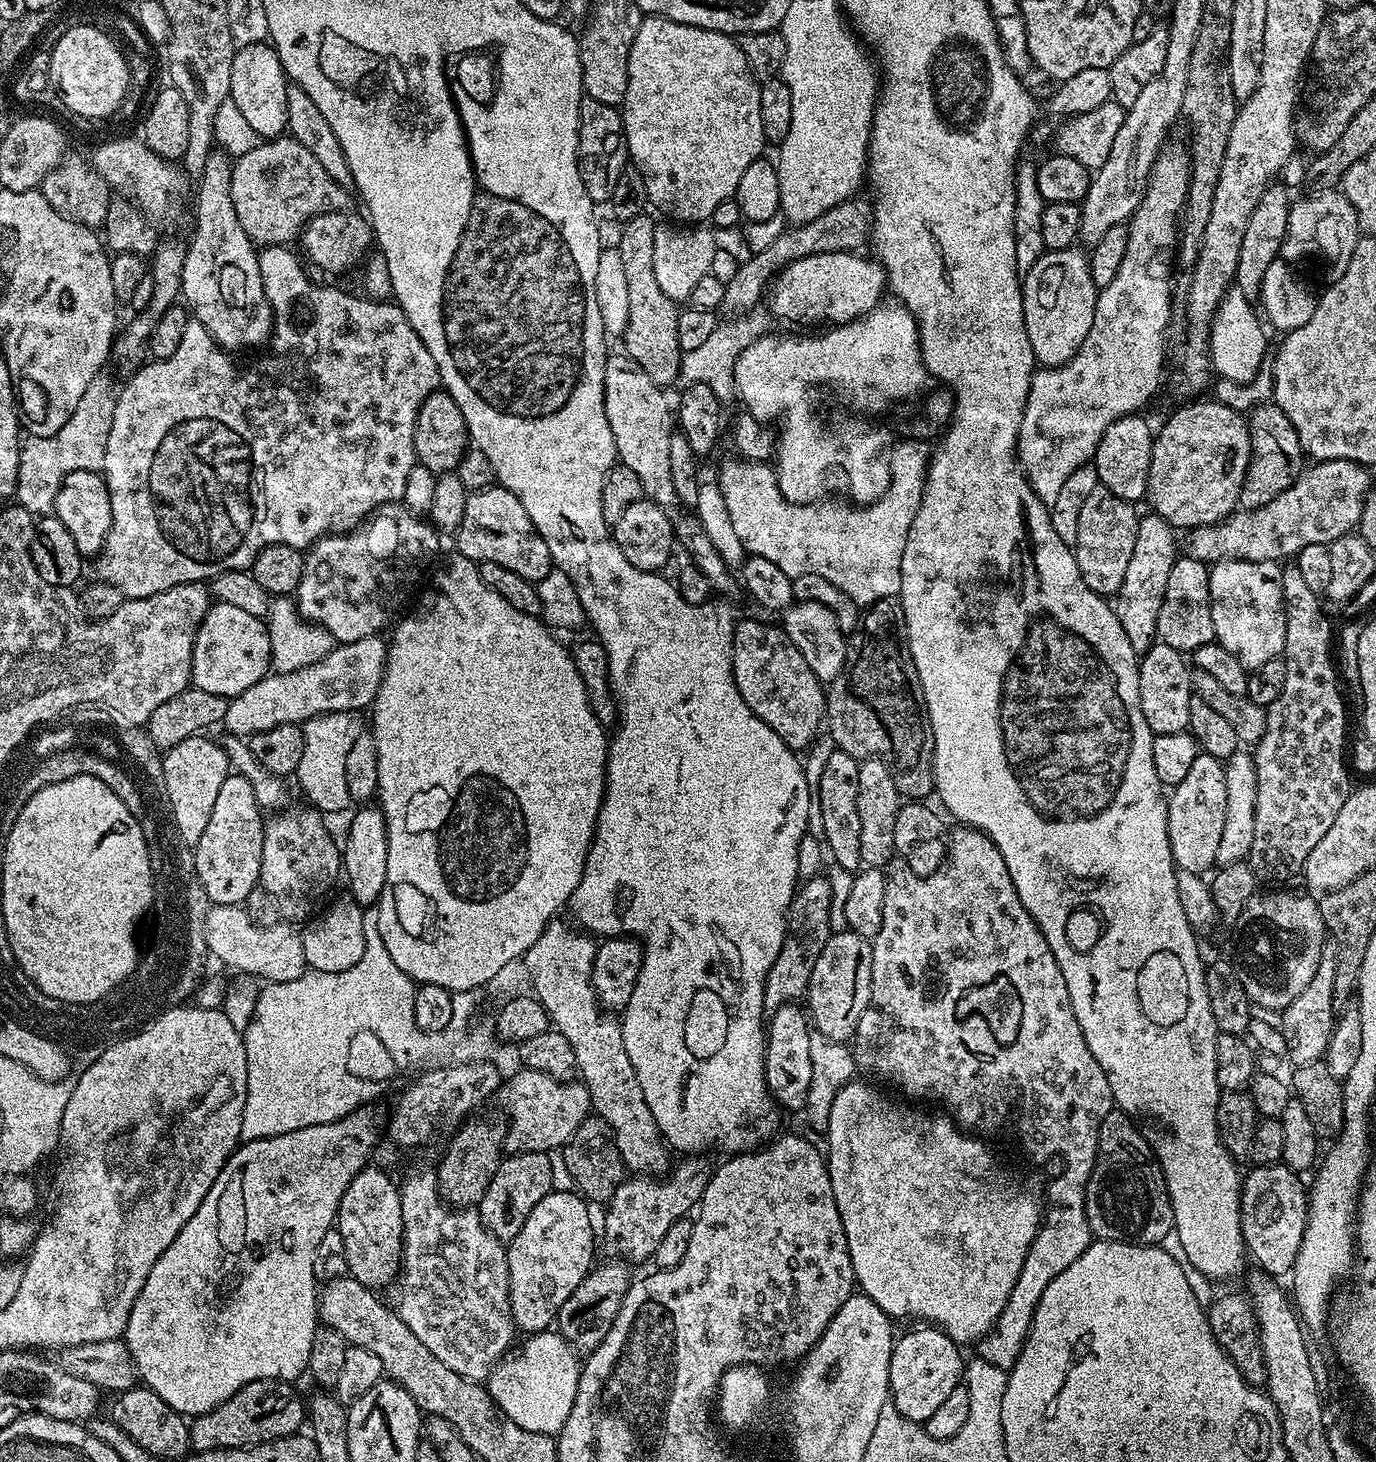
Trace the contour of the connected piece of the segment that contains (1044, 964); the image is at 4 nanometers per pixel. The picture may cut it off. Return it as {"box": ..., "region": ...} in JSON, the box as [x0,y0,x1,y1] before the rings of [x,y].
{"box":[850,826,1114,1370],"region":[[[956,826],[953,832],[951,829],[950,835],[947,837],[944,861],[938,866],[938,870],[934,870],[934,874],[919,876],[918,874],[914,874],[914,870],[910,870],[906,866],[899,867],[900,868],[894,869],[892,873],[890,871],[887,873],[886,898],[882,902],[882,930],[878,930],[878,934],[870,942],[872,945],[872,997],[868,1003],[868,1009],[865,1010],[862,1014],[862,1018],[858,1022],[854,1043],[850,1048],[855,1060],[855,1067],[859,1069],[860,1072],[868,1072],[872,1068],[873,1060],[873,1062],[876,1063],[877,1070],[884,1072],[885,1078],[888,1079],[890,1083],[897,1084],[906,1095],[917,1096],[920,1100],[937,1100],[938,1103],[944,1104],[943,1111],[951,1116],[961,1128],[971,1130],[976,1134],[984,1134],[980,1132],[1012,1132],[1013,1138],[1024,1147],[1025,1154],[1028,1155],[1034,1163],[1045,1164],[1050,1171],[1060,1172],[1060,1176],[1054,1177],[1048,1184],[1048,1204],[1046,1200],[1046,1211],[1043,1213],[1040,1230],[1036,1234],[1036,1241],[1032,1243],[1030,1250],[1026,1254],[1026,1262],[1022,1262],[1022,1274],[1018,1274],[1018,1282],[1014,1282],[1014,1290],[1010,1290],[1010,1298],[1006,1302],[1002,1314],[996,1319],[996,1327],[993,1328],[991,1333],[985,1336],[983,1340],[979,1341],[978,1344],[978,1349],[980,1348],[980,1352],[978,1352],[979,1359],[985,1360],[986,1362],[994,1362],[994,1366],[1010,1370],[1016,1365],[1016,1360],[1020,1356],[1020,1351],[1024,1348],[1024,1343],[1026,1342],[1028,1331],[1030,1330],[1032,1319],[1034,1318],[1034,1310],[1039,1306],[1040,1299],[1042,1298],[1042,1290],[1046,1290],[1046,1286],[1050,1286],[1050,1282],[1054,1282],[1054,1278],[1058,1278],[1058,1274],[1062,1274],[1062,1270],[1066,1270],[1066,1266],[1070,1266],[1070,1262],[1074,1262],[1077,1258],[1082,1258],[1082,1254],[1094,1242],[1094,1237],[1090,1230],[1090,1222],[1086,1218],[1086,1210],[1084,1209],[1086,1206],[1086,1186],[1088,1185],[1090,1174],[1096,1165],[1096,1151],[1098,1150],[1098,1134],[1100,1133],[1100,1127],[1106,1118],[1106,1114],[1110,1114],[1114,1111],[1112,1091],[1110,1090],[1110,1082],[1106,1082],[1106,1074],[1102,1070],[1102,1066],[1098,1066],[1094,1054],[1090,1054],[1090,1046],[1086,1046],[1086,1038],[1082,1038],[1082,1026],[1078,1026],[1078,1018],[1074,1018],[1074,1010],[1070,1006],[1070,994],[1066,990],[1066,978],[1062,978],[1062,970],[1058,970],[1058,962],[1054,958],[1054,954],[1050,950],[1050,946],[1046,942],[1042,930],[1034,922],[1034,918],[1028,913],[1026,906],[1022,906],[1022,902],[1018,898],[1018,890],[1010,878],[1010,870],[1006,870],[1006,862],[1002,862],[1002,854],[998,850],[998,846],[995,842],[986,835],[985,832],[980,832],[976,828]]]}

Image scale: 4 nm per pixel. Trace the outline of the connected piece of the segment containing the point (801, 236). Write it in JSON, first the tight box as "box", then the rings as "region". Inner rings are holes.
{"box":[720,198,872,318],"region":[[[853,198],[844,203],[840,203],[838,206],[824,211],[818,218],[814,218],[808,223],[787,227],[769,247],[762,251],[751,253],[746,257],[748,259],[744,258],[738,270],[735,271],[734,277],[730,278],[730,282],[724,285],[723,302],[720,307],[721,311],[725,311],[727,313],[726,316],[730,318],[738,318],[753,311],[759,305],[757,302],[759,298],[761,301],[769,281],[771,281],[784,266],[792,261],[796,261],[798,258],[820,253],[853,252],[861,249],[859,247],[863,243],[864,245],[867,243],[871,233],[872,207],[867,199],[860,199],[861,198]]]}

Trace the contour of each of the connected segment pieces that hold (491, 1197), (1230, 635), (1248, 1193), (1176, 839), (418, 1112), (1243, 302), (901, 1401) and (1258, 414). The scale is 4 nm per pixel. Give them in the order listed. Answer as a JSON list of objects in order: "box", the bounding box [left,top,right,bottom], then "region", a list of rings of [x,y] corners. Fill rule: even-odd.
[{"box":[478,1152,553,1242],"region":[[[518,1152],[505,1155],[501,1159],[494,1178],[490,1178],[490,1186],[486,1186],[486,1194],[478,1205],[486,1230],[490,1230],[490,1234],[494,1234],[499,1240],[505,1242],[512,1240],[518,1234],[518,1230],[522,1230],[522,1222],[530,1218],[530,1210],[534,1210],[534,1206],[538,1206],[538,1202],[542,1202],[542,1198],[546,1198],[546,1194],[551,1191],[553,1191],[552,1171],[547,1152]]]},{"box":[1210,560,1286,669],"region":[[[1218,560],[1211,565],[1210,602],[1215,643],[1226,646],[1246,669],[1277,659],[1286,642],[1286,610],[1282,596],[1282,568],[1275,560]]]},{"box":[1240,1163,1308,1278],"region":[[[1283,1163],[1261,1164],[1251,1169],[1253,1172],[1243,1177],[1240,1189],[1240,1221],[1244,1231],[1244,1246],[1249,1257],[1257,1260],[1259,1271],[1270,1276],[1284,1278],[1291,1273],[1302,1246],[1302,1234],[1308,1225],[1308,1192],[1299,1175]]]},{"box":[1168,755,1226,874],"region":[[[1199,755],[1194,758],[1194,763],[1190,765],[1190,771],[1186,773],[1186,778],[1178,782],[1171,789],[1168,801],[1168,833],[1170,834],[1170,850],[1172,851],[1172,861],[1176,863],[1179,870],[1190,870],[1201,874],[1207,873],[1208,867],[1213,867],[1218,858],[1218,845],[1222,843],[1222,830],[1226,826],[1226,764],[1225,761],[1214,758],[1213,756]]]},{"box":[388,1060,502,1148],"region":[[[478,1060],[471,1064],[456,1064],[452,1068],[436,1068],[425,1076],[420,1076],[400,1097],[392,1108],[392,1117],[388,1120],[388,1136],[400,1148],[416,1148],[419,1144],[428,1144],[435,1136],[451,1133],[483,1100],[497,1095],[502,1083],[502,1075],[495,1068],[495,1063]]]},{"box":[1208,287,1268,384],"region":[[[1229,287],[1214,314],[1208,335],[1208,359],[1213,373],[1232,384],[1250,383],[1259,374],[1264,364],[1264,351],[1268,348],[1263,327],[1261,313],[1254,307],[1253,301],[1248,300],[1240,288]]]},{"box":[890,1326,966,1425],"region":[[[916,1326],[913,1332],[908,1332],[905,1336],[897,1335],[890,1354],[890,1403],[905,1418],[923,1425],[930,1414],[935,1414],[938,1406],[946,1402],[946,1397],[961,1387],[966,1356],[960,1352],[963,1352],[961,1345],[935,1326]]]},{"box":[1239,402,1306,510],"region":[[[1275,402],[1267,403],[1258,405],[1246,416],[1252,457],[1240,491],[1239,507],[1244,510],[1261,508],[1266,506],[1266,502],[1278,498],[1278,494],[1282,494],[1282,490],[1289,488],[1306,467],[1304,447],[1302,442],[1298,442],[1298,430],[1294,430],[1290,418],[1282,414],[1282,410]]]}]

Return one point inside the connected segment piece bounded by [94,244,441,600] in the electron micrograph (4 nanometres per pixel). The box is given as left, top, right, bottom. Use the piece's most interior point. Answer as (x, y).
(204, 466)

